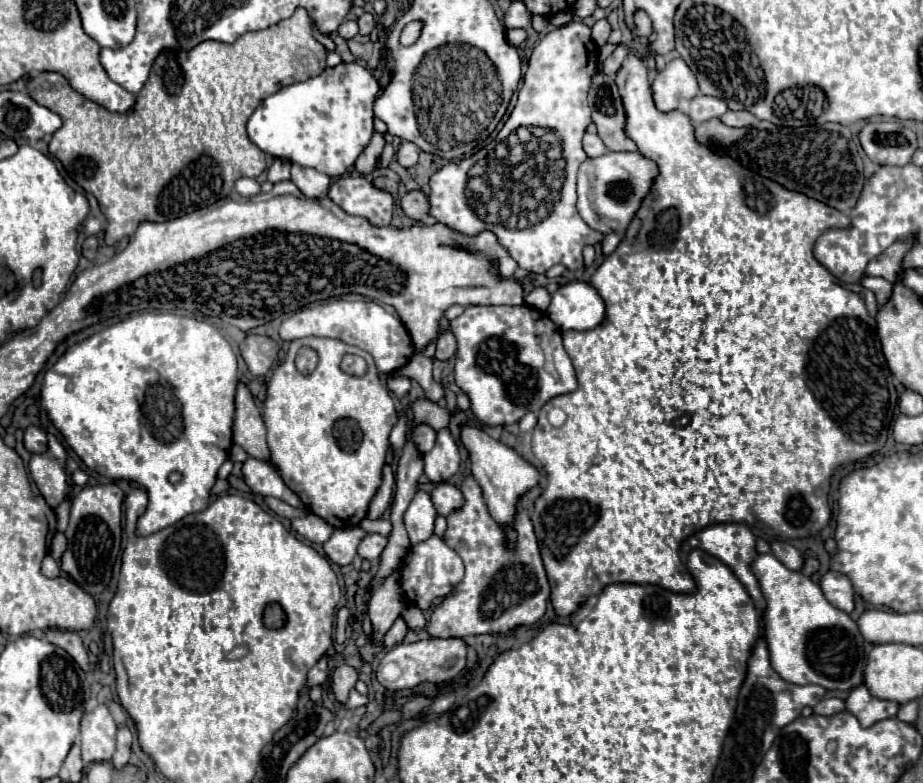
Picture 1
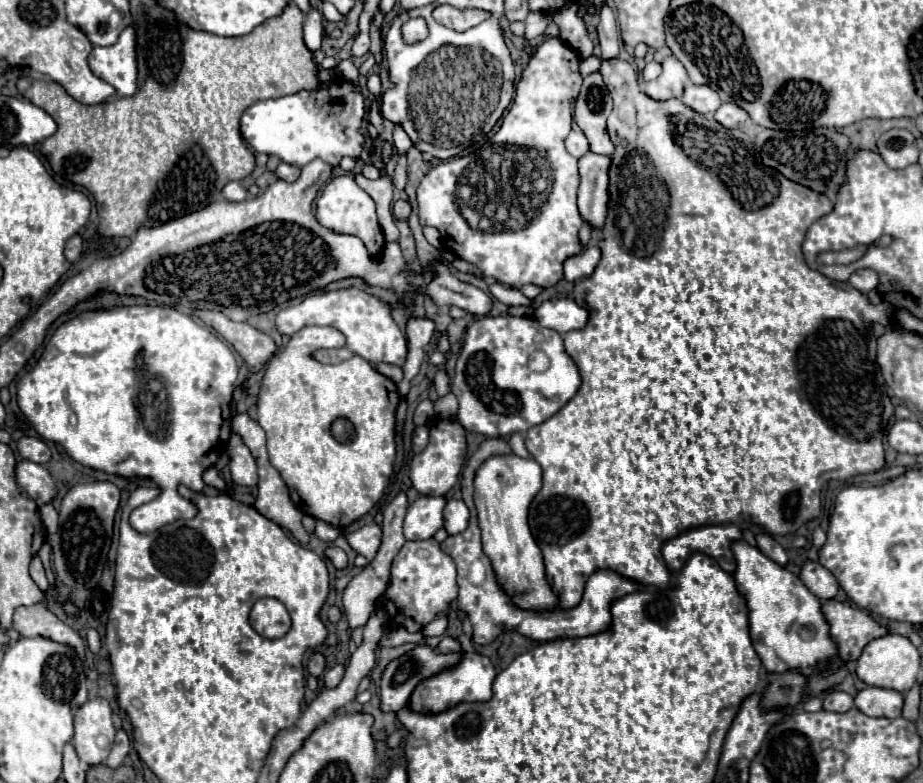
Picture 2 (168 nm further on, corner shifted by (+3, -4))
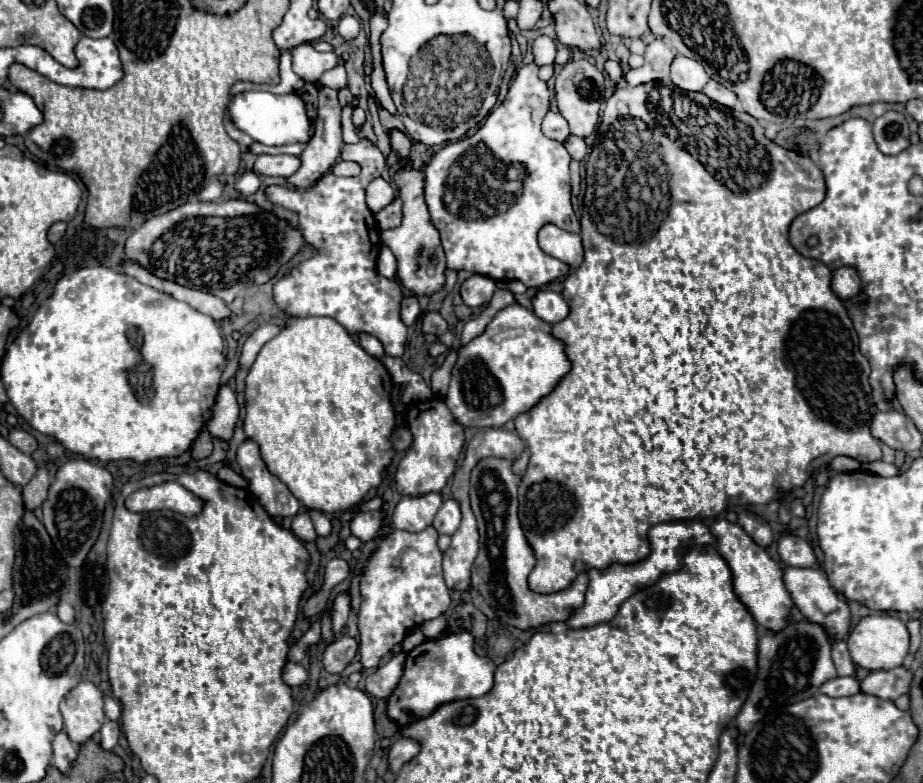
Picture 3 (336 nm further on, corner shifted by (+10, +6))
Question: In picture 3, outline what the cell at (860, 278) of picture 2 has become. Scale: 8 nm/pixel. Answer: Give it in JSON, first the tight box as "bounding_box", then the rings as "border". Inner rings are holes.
{"bounding_box":[830,268,860,300],"border":[[[836,268],[832,272],[830,288],[842,300],[854,298],[860,292],[860,278],[856,276],[854,268]]]}

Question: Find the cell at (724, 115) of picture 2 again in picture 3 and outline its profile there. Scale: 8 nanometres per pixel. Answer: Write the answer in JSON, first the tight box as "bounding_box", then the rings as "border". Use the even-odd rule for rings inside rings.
{"bounding_box":[702,80,738,108],"border":[[[708,80],[708,84],[702,88],[702,92],[710,98],[710,100],[714,100],[714,102],[718,102],[718,104],[722,104],[722,106],[728,106],[728,108],[736,108],[736,104],[738,104],[738,98],[736,98],[736,94],[732,92],[732,90],[728,90],[724,84],[720,84],[720,82],[716,82],[716,80]]]}

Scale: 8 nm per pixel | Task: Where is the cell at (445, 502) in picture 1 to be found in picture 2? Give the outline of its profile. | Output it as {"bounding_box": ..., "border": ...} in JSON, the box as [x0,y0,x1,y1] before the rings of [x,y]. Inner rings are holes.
{"bounding_box":[443,498,469,534],"border":[[[449,498],[443,510],[443,518],[445,518],[445,530],[447,534],[459,534],[467,528],[469,522],[469,510],[465,506],[463,500],[455,500]]]}

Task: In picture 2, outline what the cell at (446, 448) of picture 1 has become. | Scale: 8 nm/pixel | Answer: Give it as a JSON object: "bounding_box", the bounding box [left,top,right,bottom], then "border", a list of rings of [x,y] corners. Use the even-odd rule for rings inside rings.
{"bounding_box":[411,420,467,496],"border":[[[433,420],[433,422],[429,422],[429,432],[431,432],[431,438],[429,438],[427,448],[421,454],[413,456],[411,482],[413,482],[415,490],[423,496],[443,496],[457,482],[463,460],[465,460],[465,452],[467,452],[465,428],[459,422]]]}

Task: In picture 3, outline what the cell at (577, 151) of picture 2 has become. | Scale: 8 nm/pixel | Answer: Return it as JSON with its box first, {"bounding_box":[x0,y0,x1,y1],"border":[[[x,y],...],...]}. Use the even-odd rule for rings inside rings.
{"bounding_box":[542,110,570,142],"border":[[[550,110],[544,120],[542,120],[542,132],[552,138],[552,140],[558,140],[558,142],[564,142],[570,132],[568,132],[568,122],[556,112],[556,110]]]}

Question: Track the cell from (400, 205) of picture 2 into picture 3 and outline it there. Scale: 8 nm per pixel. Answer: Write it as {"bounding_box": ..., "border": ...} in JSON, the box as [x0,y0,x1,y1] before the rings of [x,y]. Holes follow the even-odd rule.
{"bounding_box":[374,198,402,230],"border":[[[396,198],[392,204],[388,204],[386,208],[382,208],[380,212],[376,212],[374,220],[376,220],[376,224],[378,224],[380,230],[396,228],[402,222],[402,204],[400,204],[400,200]]]}

